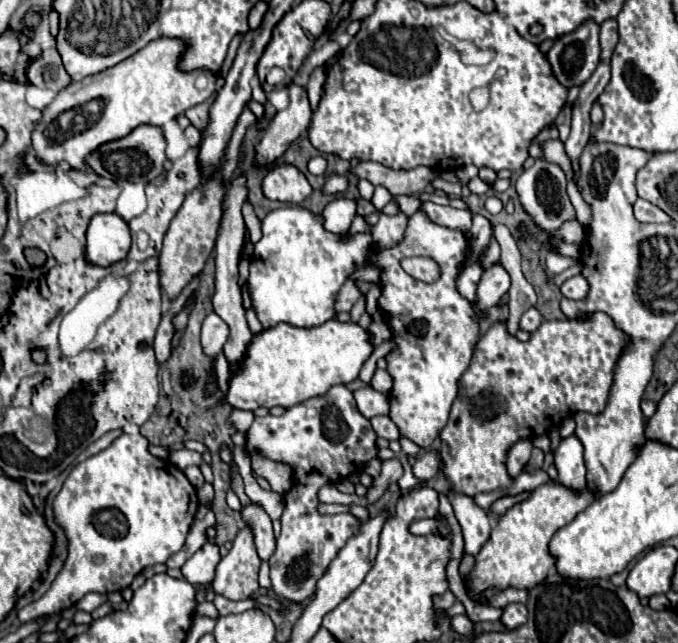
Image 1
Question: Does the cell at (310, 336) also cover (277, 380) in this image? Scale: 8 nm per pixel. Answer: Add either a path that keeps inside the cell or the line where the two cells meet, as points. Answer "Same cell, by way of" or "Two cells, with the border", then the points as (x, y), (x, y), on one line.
Same cell, by way of (288, 371)

